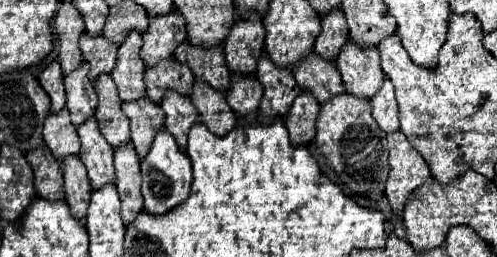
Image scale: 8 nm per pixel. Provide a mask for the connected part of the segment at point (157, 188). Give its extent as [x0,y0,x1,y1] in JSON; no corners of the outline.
[142,129,192,215]

